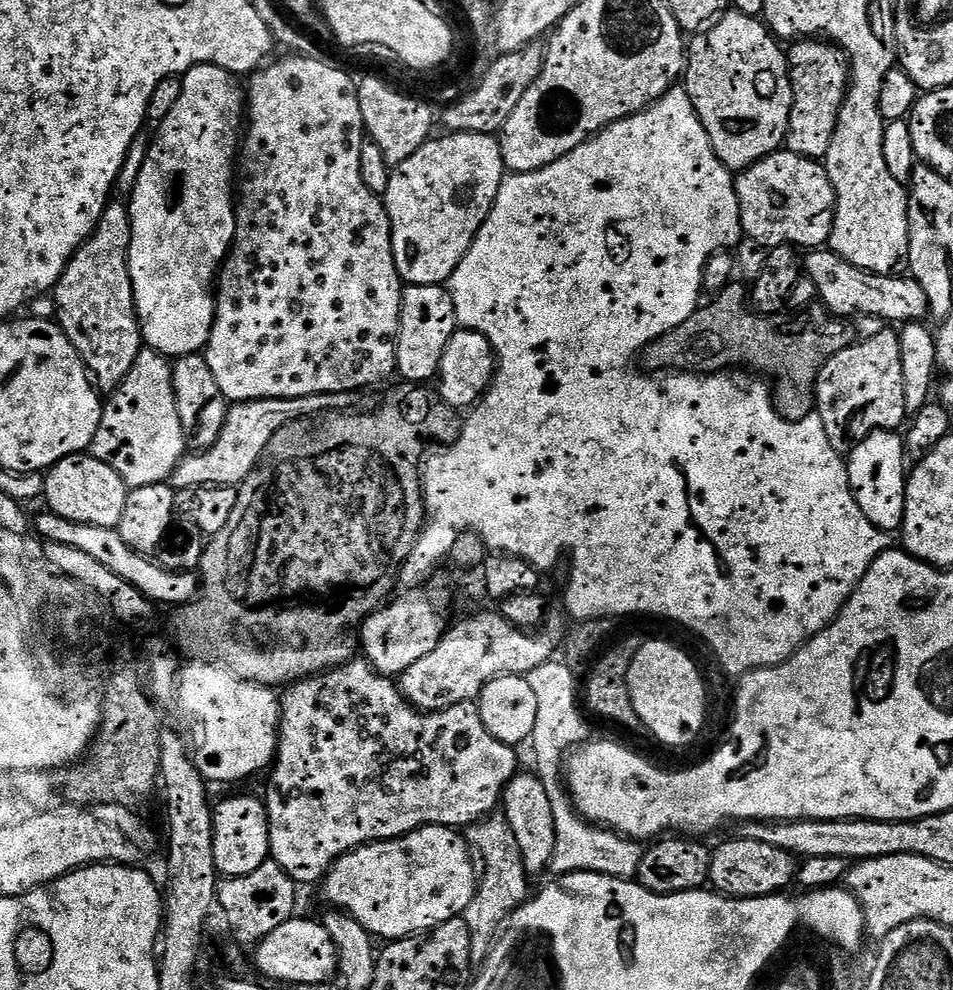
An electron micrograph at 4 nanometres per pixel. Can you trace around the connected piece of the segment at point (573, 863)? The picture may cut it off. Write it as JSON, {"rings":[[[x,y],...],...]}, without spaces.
{"rings":[[[564,774],[541,782],[546,794],[549,795],[555,822],[555,852],[550,865],[553,873],[555,871],[559,875],[568,875],[572,872],[602,873],[604,876],[618,877],[622,880],[633,879],[639,873],[644,853],[639,841],[585,820],[571,800]]]}

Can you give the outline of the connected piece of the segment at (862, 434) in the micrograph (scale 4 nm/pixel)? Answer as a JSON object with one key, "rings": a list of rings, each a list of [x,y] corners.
{"rings":[[[895,331],[874,333],[872,344],[853,342],[826,362],[815,393],[818,415],[833,444],[855,446],[875,431],[901,427],[904,416],[909,415],[902,370],[900,338]]]}

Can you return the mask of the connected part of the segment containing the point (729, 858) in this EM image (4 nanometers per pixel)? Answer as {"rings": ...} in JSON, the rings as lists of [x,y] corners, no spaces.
{"rings":[[[743,838],[728,840],[725,844],[715,845],[710,874],[711,887],[721,896],[731,896],[733,900],[774,896],[785,891],[788,883],[798,876],[798,860],[786,850],[766,846],[766,842],[750,842]]]}

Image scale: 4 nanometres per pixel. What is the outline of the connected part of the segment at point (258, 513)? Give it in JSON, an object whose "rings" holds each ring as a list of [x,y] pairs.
{"rings":[[[404,387],[408,388],[400,388],[385,398],[384,408],[378,409],[376,416],[352,416],[356,414],[351,411],[330,412],[323,416],[312,416],[308,420],[290,422],[282,426],[282,430],[278,430],[274,438],[270,438],[268,448],[264,451],[264,459],[260,461],[254,473],[256,485],[252,488],[250,504],[243,505],[231,531],[211,537],[207,541],[202,565],[202,594],[197,595],[192,603],[183,605],[177,611],[180,613],[176,616],[176,632],[180,635],[181,642],[196,655],[196,658],[204,662],[215,662],[235,672],[250,684],[268,685],[269,688],[276,690],[280,688],[279,684],[291,686],[297,680],[307,680],[310,676],[331,672],[333,668],[348,663],[357,655],[362,644],[360,629],[363,628],[364,621],[389,599],[387,596],[395,590],[396,579],[398,581],[401,579],[404,564],[420,540],[426,516],[423,511],[416,512],[412,503],[415,500],[417,503],[422,492],[422,461],[426,456],[424,447],[427,444],[440,444],[436,446],[455,444],[462,427],[461,413],[451,408],[435,387]]]}

